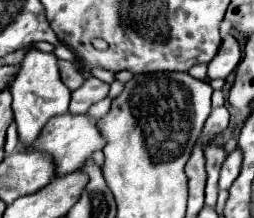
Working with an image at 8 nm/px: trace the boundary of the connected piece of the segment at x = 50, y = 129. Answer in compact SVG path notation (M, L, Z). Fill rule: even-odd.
M64 113L64 115L52 117L50 123L46 123L42 135L38 137L38 143L34 143L30 149L48 151L56 161L56 175L66 175L80 169L92 157L92 153L102 149L104 145L106 145L106 139L100 135L94 119L90 119L88 115Z

